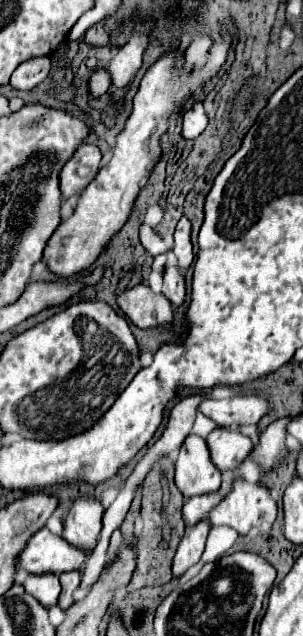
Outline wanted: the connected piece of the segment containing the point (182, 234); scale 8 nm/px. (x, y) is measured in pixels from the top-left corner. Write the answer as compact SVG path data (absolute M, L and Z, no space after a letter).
M182 216L178 226L176 226L172 252L178 258L178 268L182 268L182 270L186 270L192 264L192 260L194 260L192 242L190 242L190 220L186 216Z

